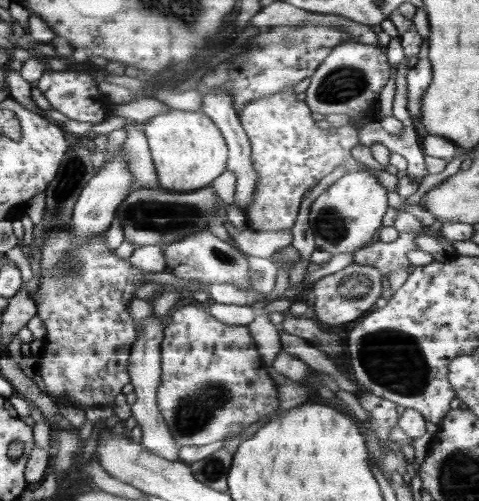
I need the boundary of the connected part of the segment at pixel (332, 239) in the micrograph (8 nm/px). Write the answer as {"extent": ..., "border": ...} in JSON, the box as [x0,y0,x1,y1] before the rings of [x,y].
{"extent":[309,164,390,257],"border":[[[362,164],[362,167],[353,173],[343,175],[325,190],[311,204],[309,211],[309,233],[315,239],[317,252],[322,257],[337,255],[337,253],[351,253],[365,246],[370,245],[371,238],[381,226],[381,219],[390,209],[387,205],[387,188],[383,187],[372,173],[368,172],[369,167]]]}

